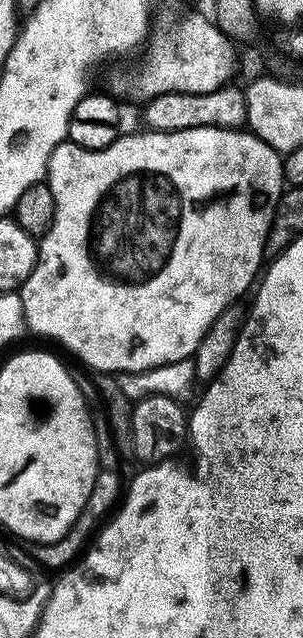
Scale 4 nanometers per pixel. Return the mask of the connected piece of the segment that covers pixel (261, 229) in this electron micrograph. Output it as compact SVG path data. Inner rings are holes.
M218 126L183 128L175 132L148 128L142 131L142 134L122 133L121 137L102 150L88 150L66 140L57 146L55 152L51 152L47 184L51 188L51 196L55 196L56 216L48 233L40 235L37 266L31 276L27 276L19 291L25 309L24 325L29 330L31 328L45 338L62 342L71 353L78 354L91 369L102 370L111 376L142 373L147 368L174 364L184 358L192 359L199 348L199 340L207 336L207 328L211 328L217 317L238 301L240 294L248 295L251 287L258 281L263 270L261 258L266 257L265 245L275 208L287 189L282 155L263 140L259 140L252 132L241 128L224 130Z

